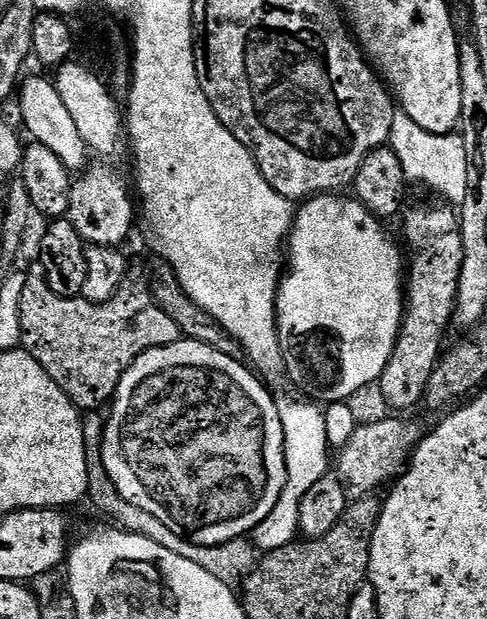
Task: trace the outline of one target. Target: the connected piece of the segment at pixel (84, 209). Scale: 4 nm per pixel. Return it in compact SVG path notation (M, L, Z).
M92 164L72 183L70 208L66 217L74 224L74 228L78 228L78 236L88 246L120 248L132 230L132 221L138 218L137 207L136 210L132 207L132 198L134 202L129 179L127 182L112 166Z

